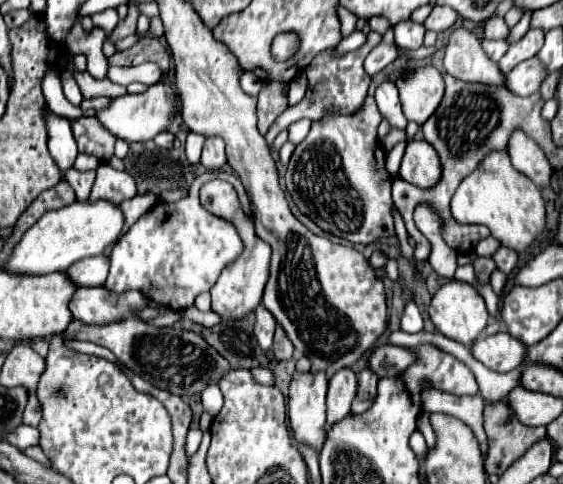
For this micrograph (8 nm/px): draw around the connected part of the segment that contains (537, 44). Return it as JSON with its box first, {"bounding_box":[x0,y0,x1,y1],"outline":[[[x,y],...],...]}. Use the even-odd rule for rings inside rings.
{"bounding_box":[498,29,544,73],"outline":[[[528,29],[528,33],[510,45],[510,49],[504,53],[504,57],[498,61],[498,67],[502,73],[512,71],[520,61],[526,61],[538,53],[538,49],[544,45],[544,31],[542,29]]]}

